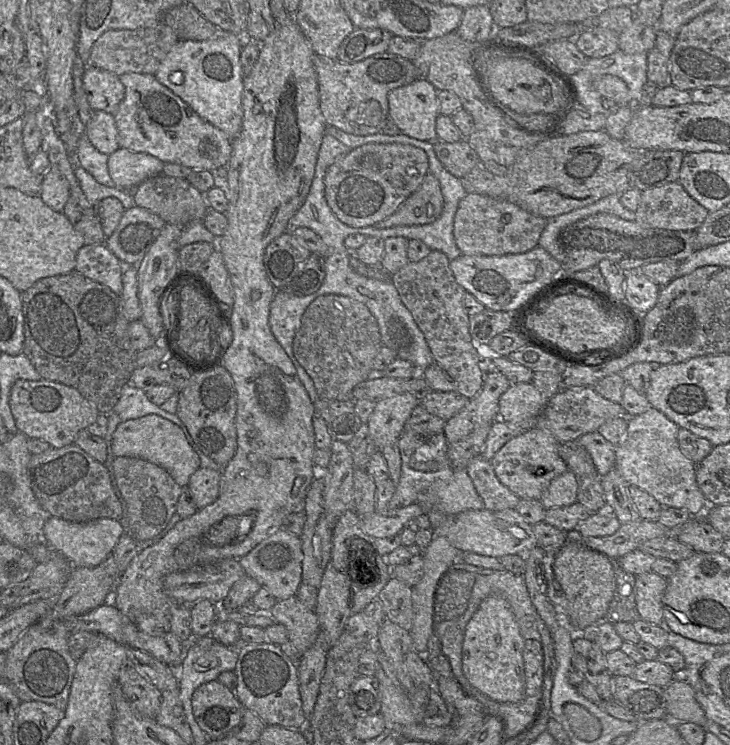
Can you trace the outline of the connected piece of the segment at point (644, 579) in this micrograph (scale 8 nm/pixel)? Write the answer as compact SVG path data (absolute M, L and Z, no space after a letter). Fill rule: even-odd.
M655 572L635 577L635 599L640 619L653 625L664 623L662 598L668 580Z

